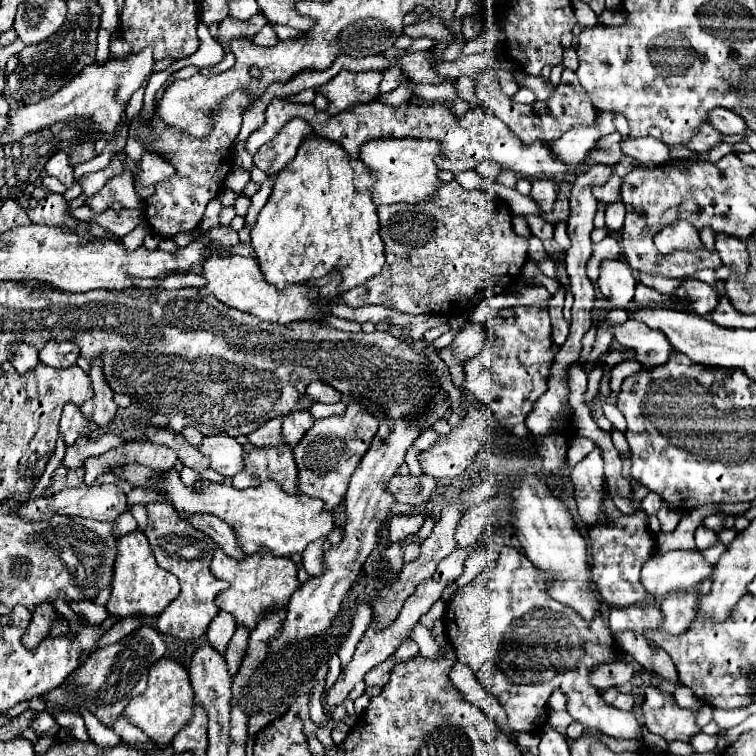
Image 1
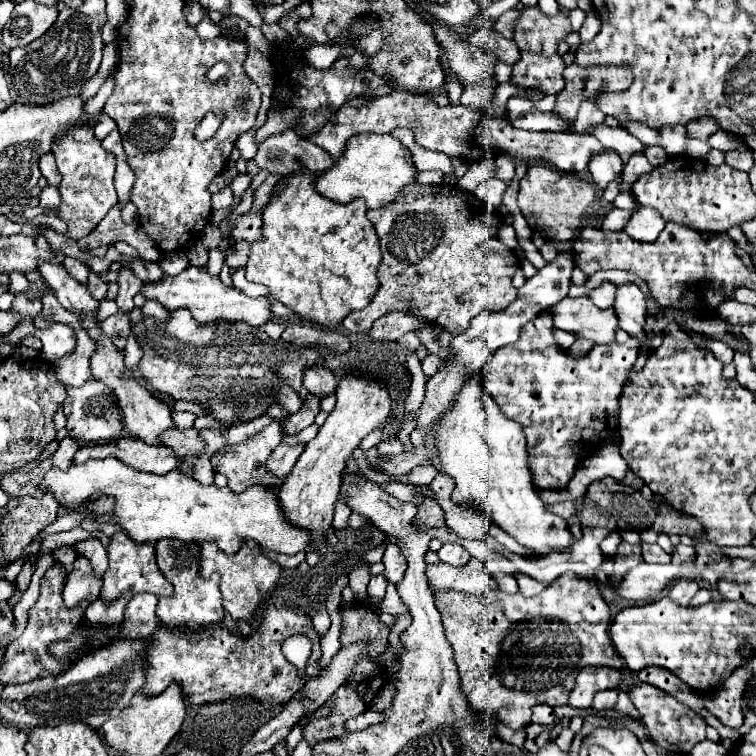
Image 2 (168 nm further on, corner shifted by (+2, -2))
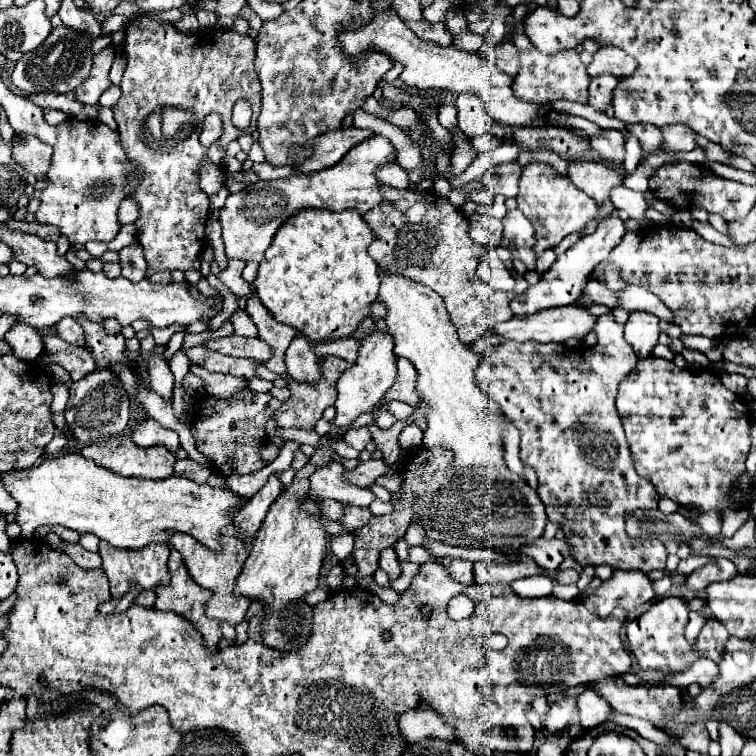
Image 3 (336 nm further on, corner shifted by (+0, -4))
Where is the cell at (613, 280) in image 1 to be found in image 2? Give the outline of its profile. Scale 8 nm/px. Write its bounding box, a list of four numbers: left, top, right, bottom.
[614,284,646,346]

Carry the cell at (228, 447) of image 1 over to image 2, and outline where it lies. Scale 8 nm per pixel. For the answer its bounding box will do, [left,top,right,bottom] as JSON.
[160,428,204,462]

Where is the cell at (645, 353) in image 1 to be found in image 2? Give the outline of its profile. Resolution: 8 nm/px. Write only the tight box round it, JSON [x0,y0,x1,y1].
[548,298,618,344]

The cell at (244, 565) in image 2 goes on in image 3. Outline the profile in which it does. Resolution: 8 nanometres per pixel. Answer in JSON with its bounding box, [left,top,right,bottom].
[169,532,252,626]

